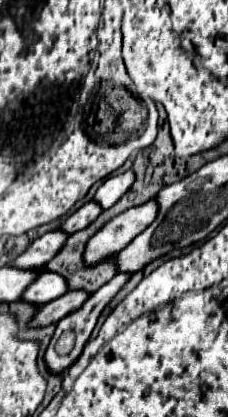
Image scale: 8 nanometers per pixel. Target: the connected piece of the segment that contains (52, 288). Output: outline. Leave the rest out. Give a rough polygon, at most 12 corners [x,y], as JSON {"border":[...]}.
{"border":[[42,271],[20,301],[44,305],[64,293],[64,279]]}

